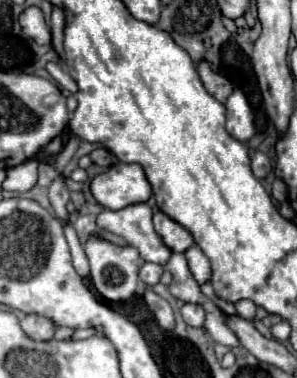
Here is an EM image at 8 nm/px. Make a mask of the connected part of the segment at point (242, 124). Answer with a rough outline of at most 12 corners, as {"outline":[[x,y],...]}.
{"outline":[[242,89],[226,99],[226,131],[238,141],[254,135]]}

